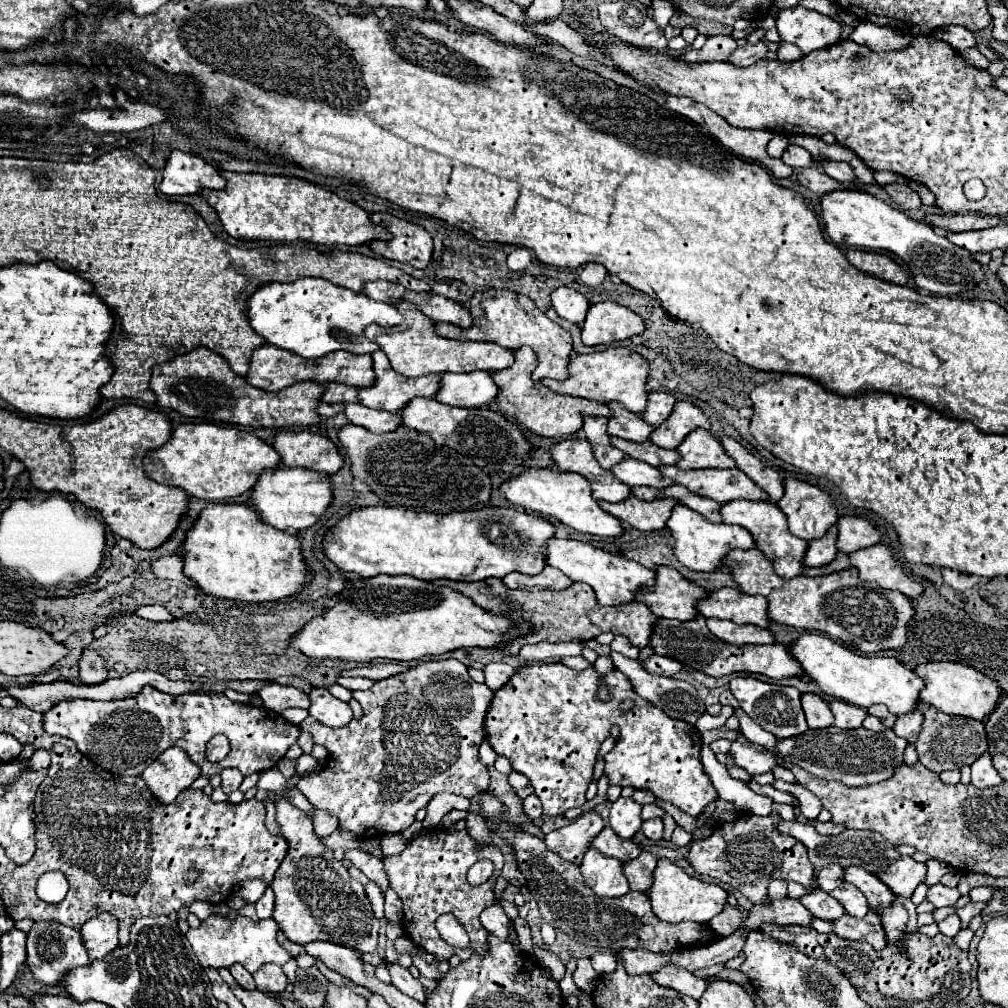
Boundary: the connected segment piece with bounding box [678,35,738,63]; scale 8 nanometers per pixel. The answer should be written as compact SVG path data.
M716 35L716 37L708 37L706 45L696 51L690 49L684 55L680 55L678 59L684 63L708 63L708 61L728 61L728 57L732 55L732 51L736 51L736 41L732 37L726 35Z

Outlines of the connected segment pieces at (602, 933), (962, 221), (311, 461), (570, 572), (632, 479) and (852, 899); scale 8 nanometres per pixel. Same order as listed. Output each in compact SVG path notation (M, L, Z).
M484 791L484 793L478 793L480 797L480 811L482 815L488 819L488 821L494 821L494 831L514 849L514 853L518 855L518 867L526 879L526 885L530 889L530 895L534 897L534 901L538 903L538 909L542 913L542 917L552 923L556 929L560 929L562 933L566 933L568 937L572 937L574 941L580 941L584 945L590 945L590 947L598 947L598 949L610 949L610 951L616 951L616 949L648 949L652 953L668 953L672 949L688 949L688 945L704 945L710 941L716 941L716 939L724 939L724 935L718 935L714 929L710 929L708 925L700 925L696 921L680 921L680 923L664 923L660 921L654 913L652 913L652 907L650 907L650 899L646 897L646 893L636 893L636 891L630 891L622 897L616 897L616 899L604 899L604 897L598 897L592 893L592 889L584 883L580 871L576 865L572 865L570 861L564 861L560 855L552 853L546 845L544 845L544 839L536 837L536 835L530 835L526 831L520 829L520 825L512 823L508 817L506 817L506 811L504 811L504 805L502 801L492 795L490 791Z
M928 215L924 219L930 227L940 227L944 231L980 231L980 229L988 229L1000 223L1000 219L996 217L988 217L988 215Z
M280 431L272 439L272 447L280 453L280 461L286 467L304 467L332 475L344 463L328 437L310 431Z
M548 539L548 545L544 547L544 559L548 565L560 569L562 573L566 573L566 577L570 577L572 581L584 581L588 583L596 597L598 603L602 605L622 605L622 603L630 603L634 601L632 597L636 595L636 591L640 591L642 587L652 587L654 585L654 571L642 567L636 561L630 561L622 555L616 553L606 553L598 547L592 547L590 543L582 543L576 539Z
M624 457L624 461L620 461L618 465L614 465L612 475L618 477L622 483L626 485L650 485L650 487L668 487L672 485L672 481L668 481L666 477L660 475L660 471L648 463L642 463L638 459L632 457Z
M844 881L834 893L832 893L834 899L838 899L846 913L848 915L854 915L854 917L864 917L868 913L868 901L866 897L860 893L860 889L856 889L854 885L850 885L848 881Z

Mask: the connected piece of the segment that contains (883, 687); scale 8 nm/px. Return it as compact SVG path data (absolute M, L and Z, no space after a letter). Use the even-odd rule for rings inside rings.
M804 633L790 645L790 655L800 663L804 675L820 687L828 697L848 701L858 707L870 707L882 703L890 713L902 715L914 711L918 705L918 693L922 689L922 679L902 665L894 657L868 657L850 651L848 647L832 641L820 633Z

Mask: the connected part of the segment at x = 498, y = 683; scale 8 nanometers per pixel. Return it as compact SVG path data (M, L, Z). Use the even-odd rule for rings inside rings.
M488 663L488 665L484 667L486 685L488 685L492 691L502 689L502 687L510 681L512 673L516 673L516 669L514 669L512 665L508 665L508 663Z

